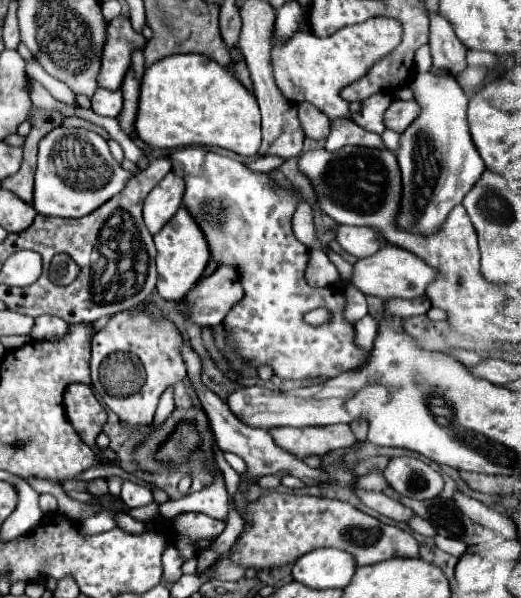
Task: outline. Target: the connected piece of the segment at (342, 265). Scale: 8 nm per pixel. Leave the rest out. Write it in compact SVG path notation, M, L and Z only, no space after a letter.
M330 250L327 253L327 255L329 259L336 266L339 272L340 278L346 281L347 283L350 283L351 277L352 277L353 266L349 262L347 262L345 259L343 259L343 257L340 254L335 253L332 250Z

